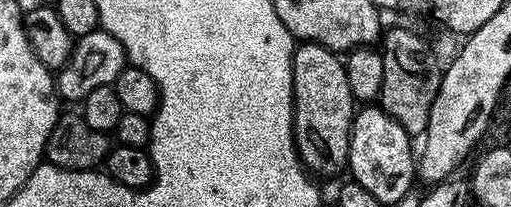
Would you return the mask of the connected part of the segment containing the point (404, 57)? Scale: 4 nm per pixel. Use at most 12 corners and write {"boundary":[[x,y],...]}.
{"boundary":[[382,35],[379,106],[424,135],[443,66],[423,37]]}

